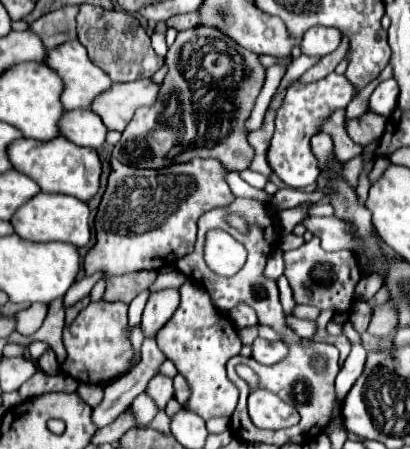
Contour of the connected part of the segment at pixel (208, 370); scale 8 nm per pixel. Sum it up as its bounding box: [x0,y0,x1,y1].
[156,280,242,420]

